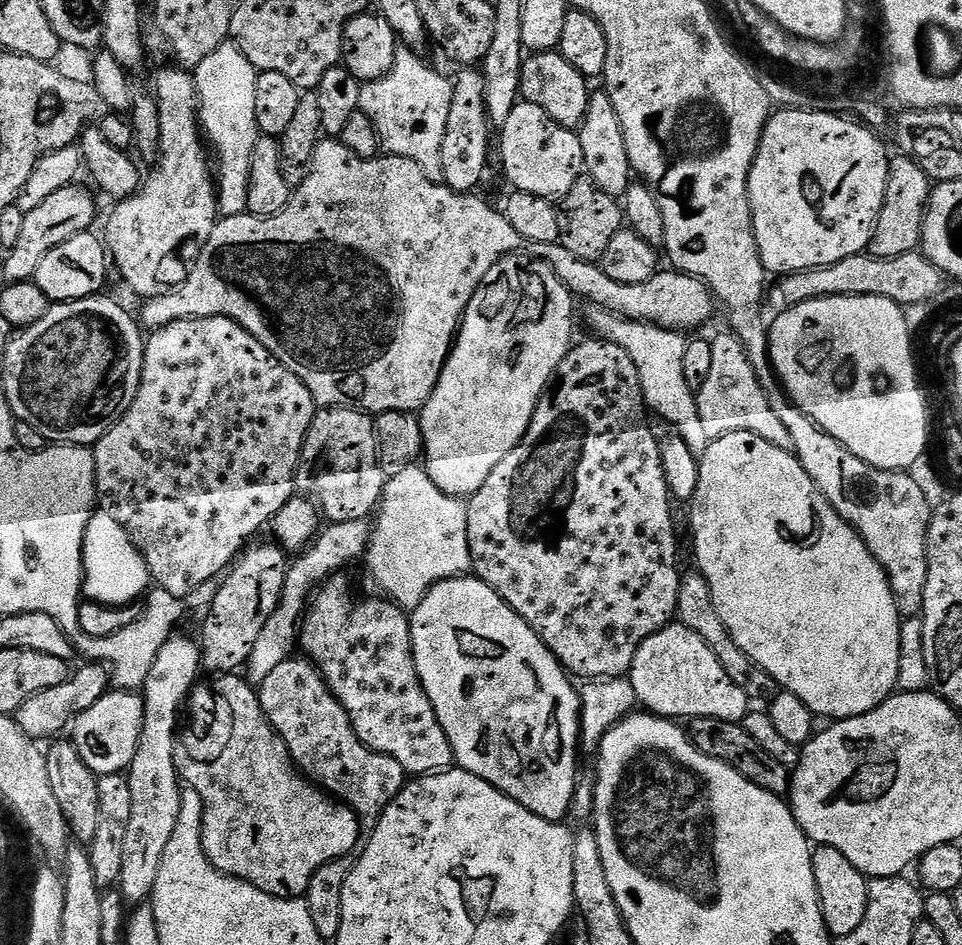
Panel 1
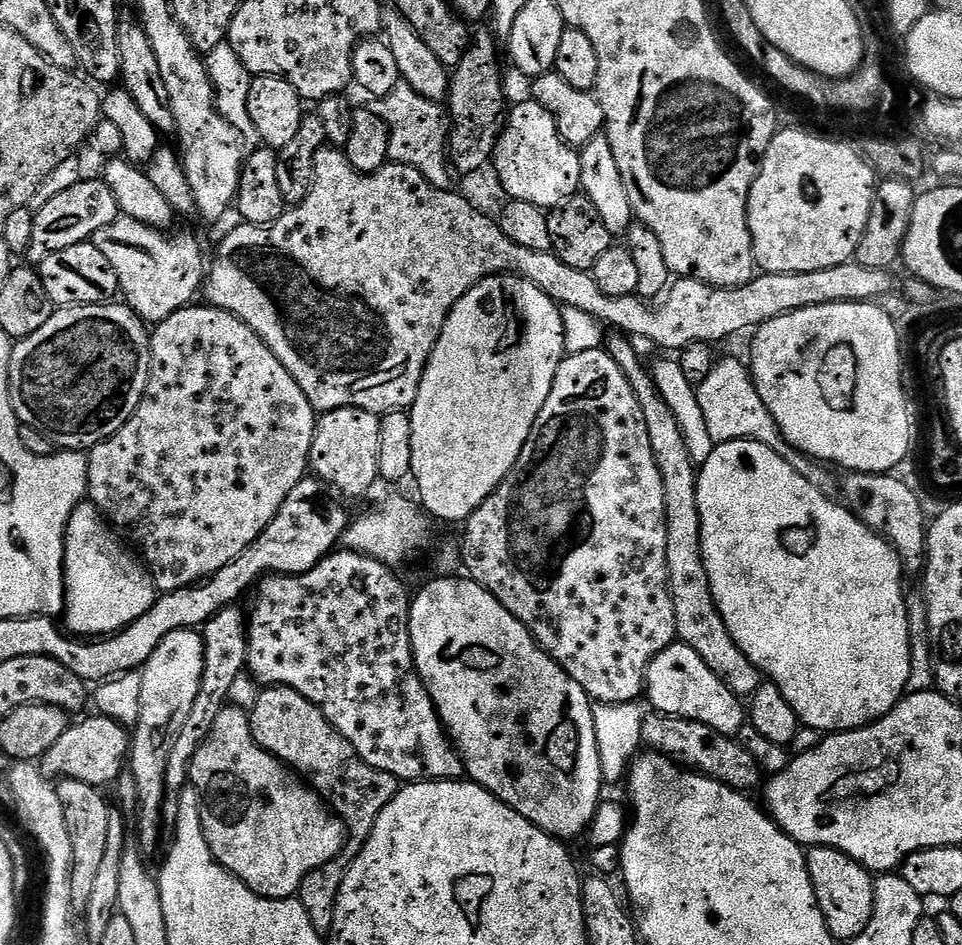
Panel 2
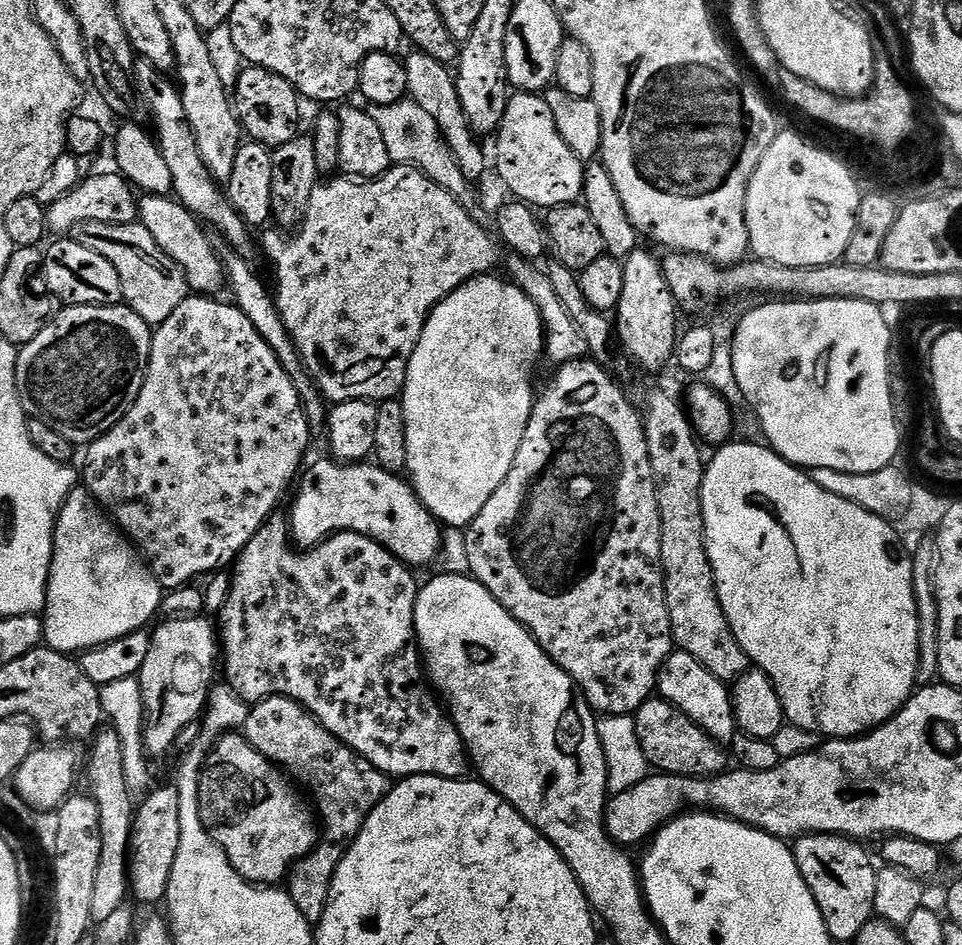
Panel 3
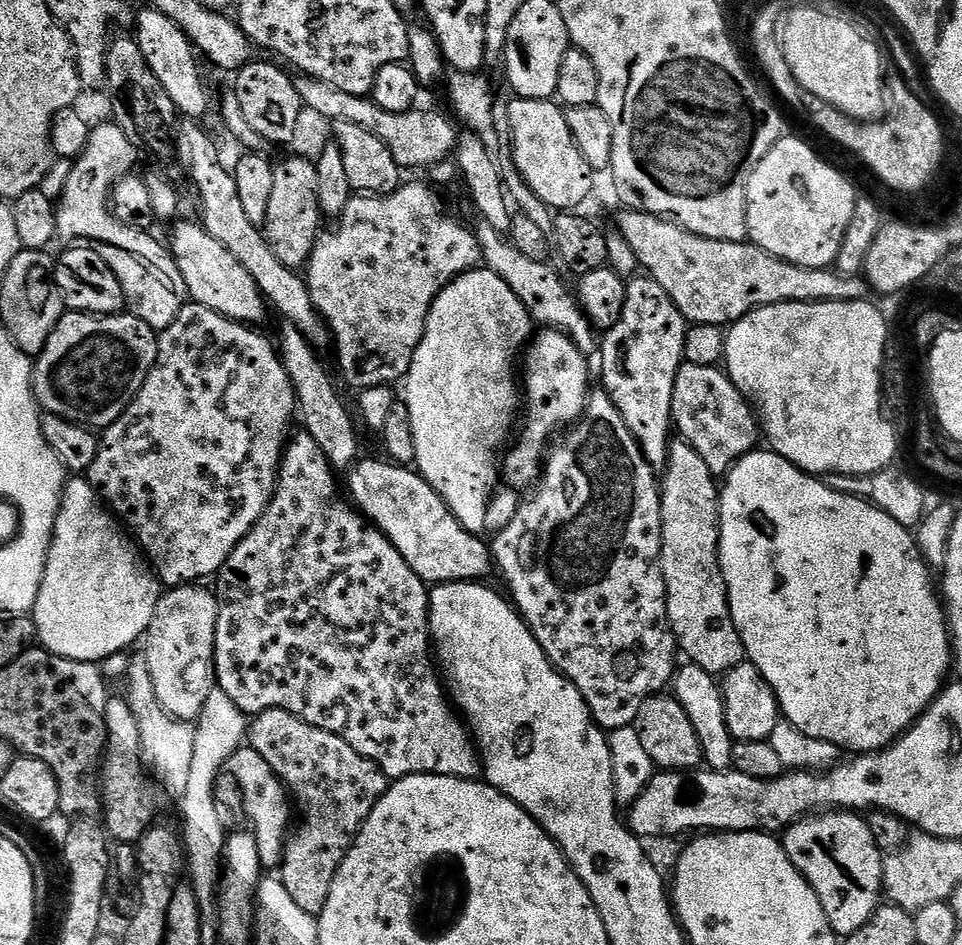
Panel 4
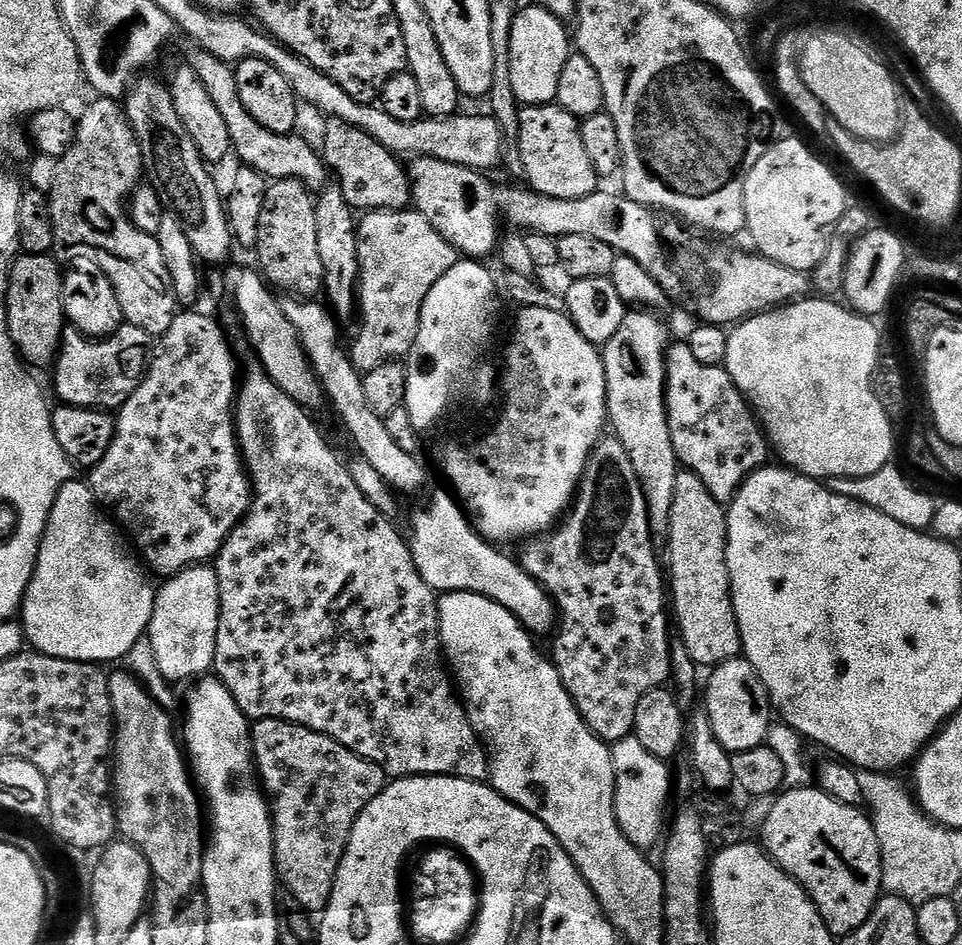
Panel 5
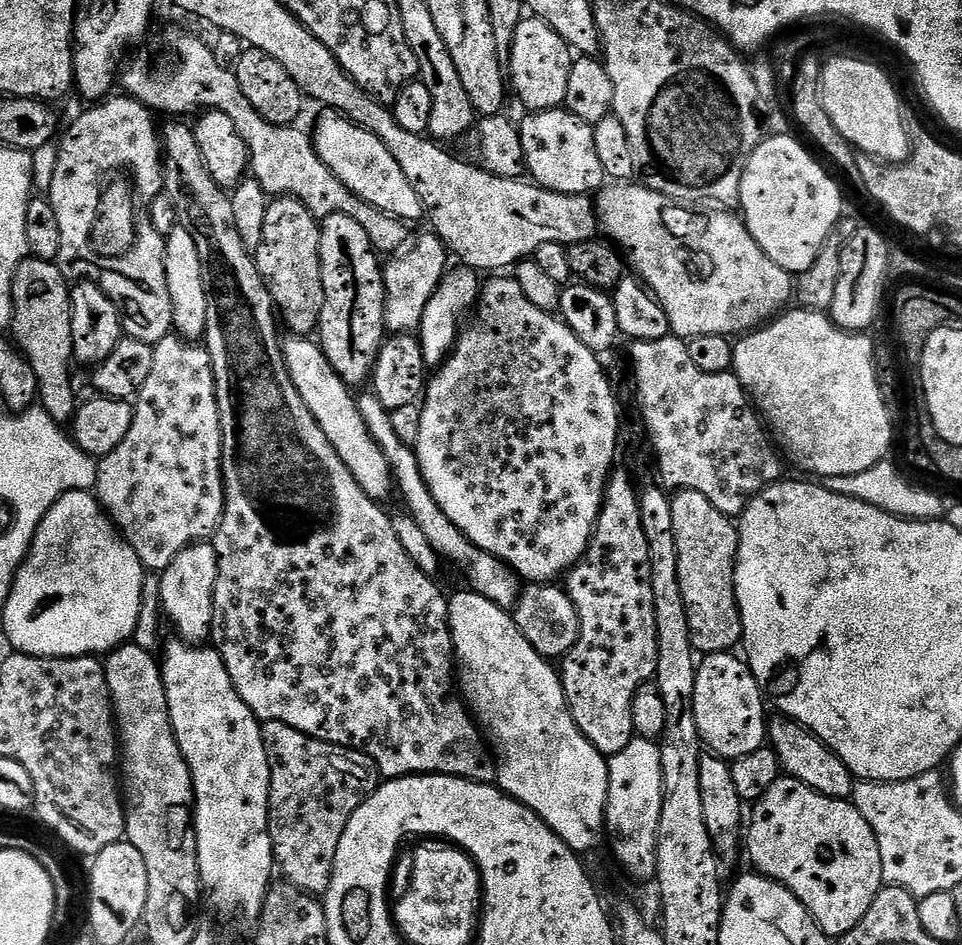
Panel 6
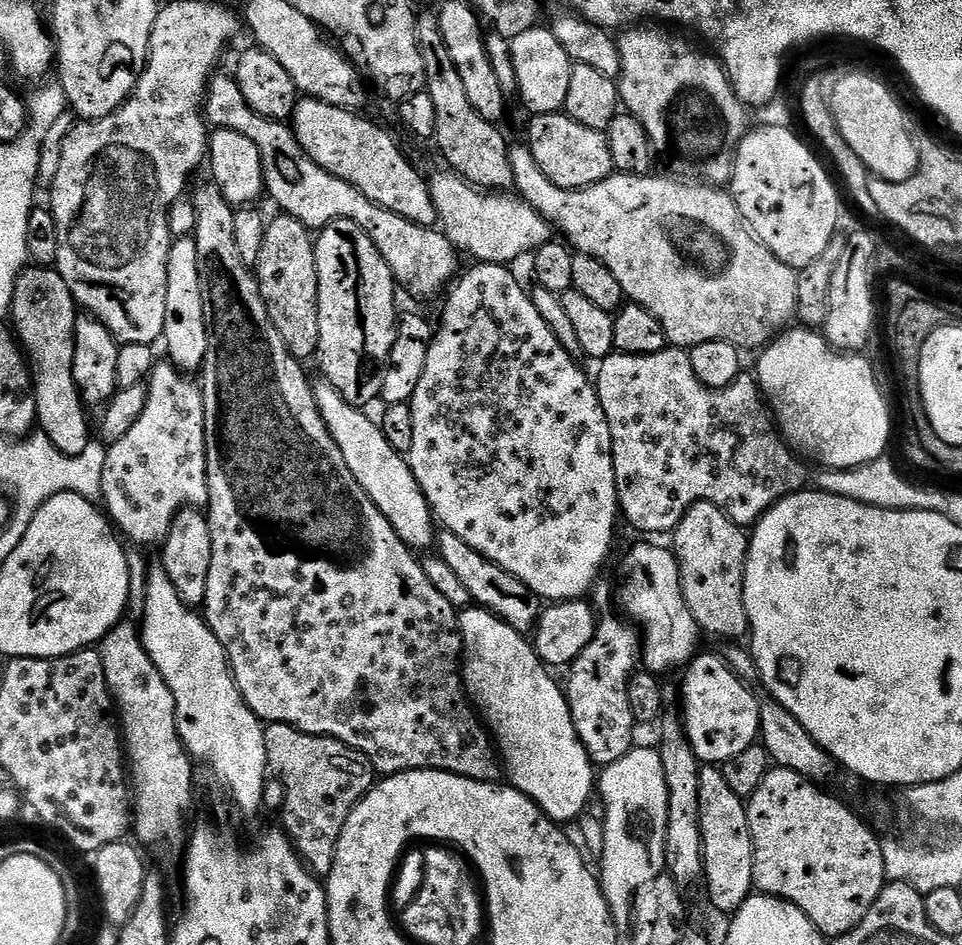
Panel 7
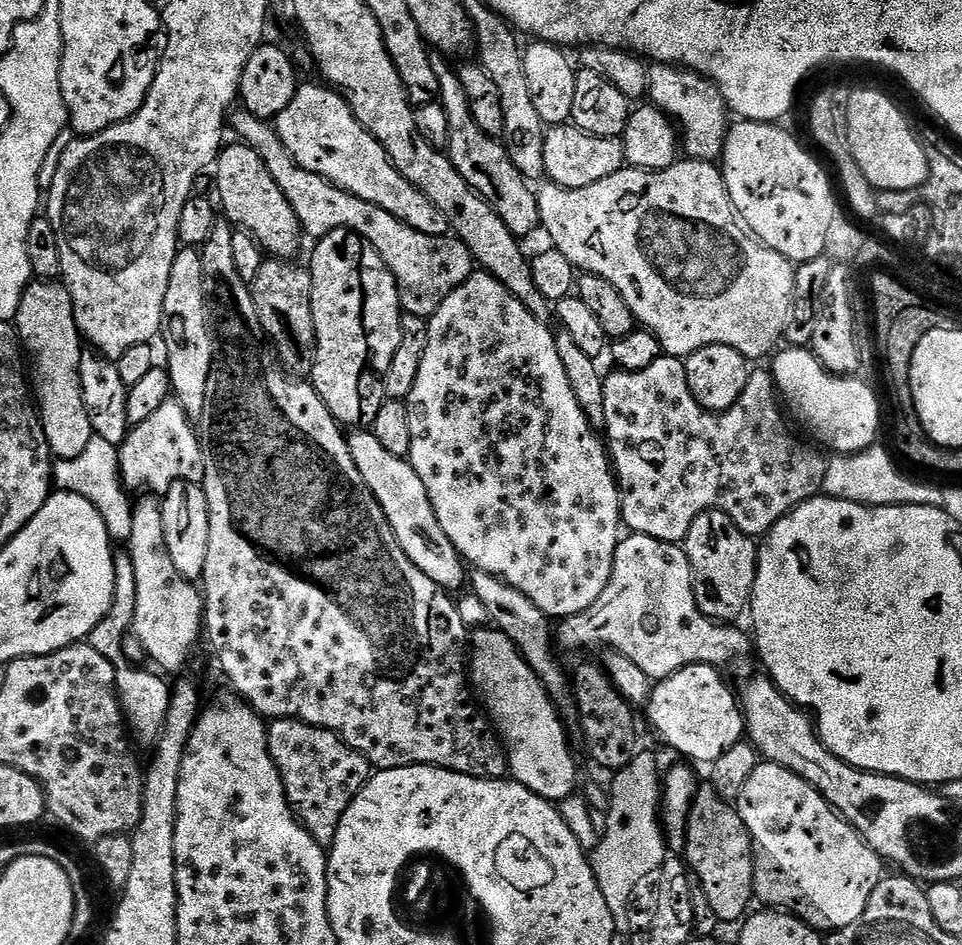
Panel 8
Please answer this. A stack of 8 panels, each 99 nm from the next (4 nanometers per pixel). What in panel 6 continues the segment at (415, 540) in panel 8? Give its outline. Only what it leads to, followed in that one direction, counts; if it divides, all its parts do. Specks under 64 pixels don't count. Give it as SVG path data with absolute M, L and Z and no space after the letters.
M288 334L283 337L282 347L290 382L294 382L294 390L298 390L302 402L306 402L306 410L314 414L318 426L322 426L322 434L326 434L330 446L334 446L338 458L346 462L358 486L362 486L362 490L371 500L384 502L384 499L394 492L392 471L386 462L386 454L382 454L378 442L370 438L370 430L366 430L366 424L362 422L362 414L353 389L345 384L334 370L334 366L330 366L326 354L315 339Z

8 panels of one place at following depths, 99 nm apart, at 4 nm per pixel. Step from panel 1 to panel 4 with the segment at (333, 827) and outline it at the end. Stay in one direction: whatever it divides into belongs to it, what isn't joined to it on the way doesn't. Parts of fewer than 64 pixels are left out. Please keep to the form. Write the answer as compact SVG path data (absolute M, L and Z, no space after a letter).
M241 746L225 764L220 767L220 773L216 776L214 786L214 799L216 799L216 809L221 818L233 816L236 820L245 820L247 827L252 833L252 837L258 842L258 858L265 869L279 869L284 859L284 846L288 842L290 835L290 823L288 824L288 808L290 812L290 797L285 789L284 783L266 766L266 758L258 754L253 748Z

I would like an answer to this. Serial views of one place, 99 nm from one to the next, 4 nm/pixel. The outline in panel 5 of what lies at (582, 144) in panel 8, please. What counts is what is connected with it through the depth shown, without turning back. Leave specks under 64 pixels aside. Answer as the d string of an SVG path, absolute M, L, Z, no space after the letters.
M553 102L521 107L519 140L518 155L524 163L524 176L526 180L529 180L527 183L531 191L550 198L566 198L567 200L586 198L591 192L597 191L598 177L590 162L590 154L586 154L586 146L582 146L580 121L566 110L562 110L559 104Z

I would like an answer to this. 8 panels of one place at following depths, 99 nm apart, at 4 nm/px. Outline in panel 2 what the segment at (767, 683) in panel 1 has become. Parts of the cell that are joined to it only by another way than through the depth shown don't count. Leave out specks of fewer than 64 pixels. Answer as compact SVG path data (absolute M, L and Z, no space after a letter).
M613 331L606 340L606 351L622 366L634 394L638 398L638 406L642 406L642 418L646 418L646 431L650 434L650 446L654 450L654 458L658 462L658 470L664 479L666 494L666 522L668 523L668 585L672 591L674 614L676 615L676 634L683 643L690 645L724 681L725 686L741 698L751 698L762 683L761 669L755 668L742 654L742 650L734 642L730 630L726 630L726 622L718 610L712 597L710 582L704 565L704 555L700 549L700 515L698 514L698 498L696 497L696 477L698 465L690 458L690 450L686 446L686 438L682 434L682 426L678 426L678 418L674 418L674 410L666 406L658 386L654 382L649 365L644 365L642 357L623 332Z

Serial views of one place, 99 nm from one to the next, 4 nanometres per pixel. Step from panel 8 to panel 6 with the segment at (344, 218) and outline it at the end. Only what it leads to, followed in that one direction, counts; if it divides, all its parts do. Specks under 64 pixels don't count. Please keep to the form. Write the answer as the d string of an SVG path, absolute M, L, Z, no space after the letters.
M172 32L168 36L168 57L159 56L156 52L140 52L136 57L134 56L127 61L126 67L119 73L119 87L124 87L121 89L127 95L156 114L169 112L167 115L172 118L184 118L187 112L197 111L196 113L199 113L201 110L227 114L233 120L234 126L238 126L238 134L242 134L242 138L248 147L251 175L260 183L262 190L268 192L269 197L293 196L298 202L302 202L302 206L306 206L306 210L310 210L310 214L321 222L335 212L354 218L354 222L358 222L358 226L362 226L362 230L366 230L372 247L377 253L396 254L405 247L404 239L408 236L407 230L404 229L407 228L405 221L398 220L394 216L387 216L382 210L370 206L362 198L354 195L332 173L330 166L326 166L326 162L322 162L322 158L318 158L311 135L307 131L304 133L300 126L266 122L262 118L262 114L258 114L258 110L254 110L254 106L250 106L250 102L246 102L246 98L242 94L242 86L238 86L235 71L231 67L224 68L223 62L198 37L191 36L188 32Z

